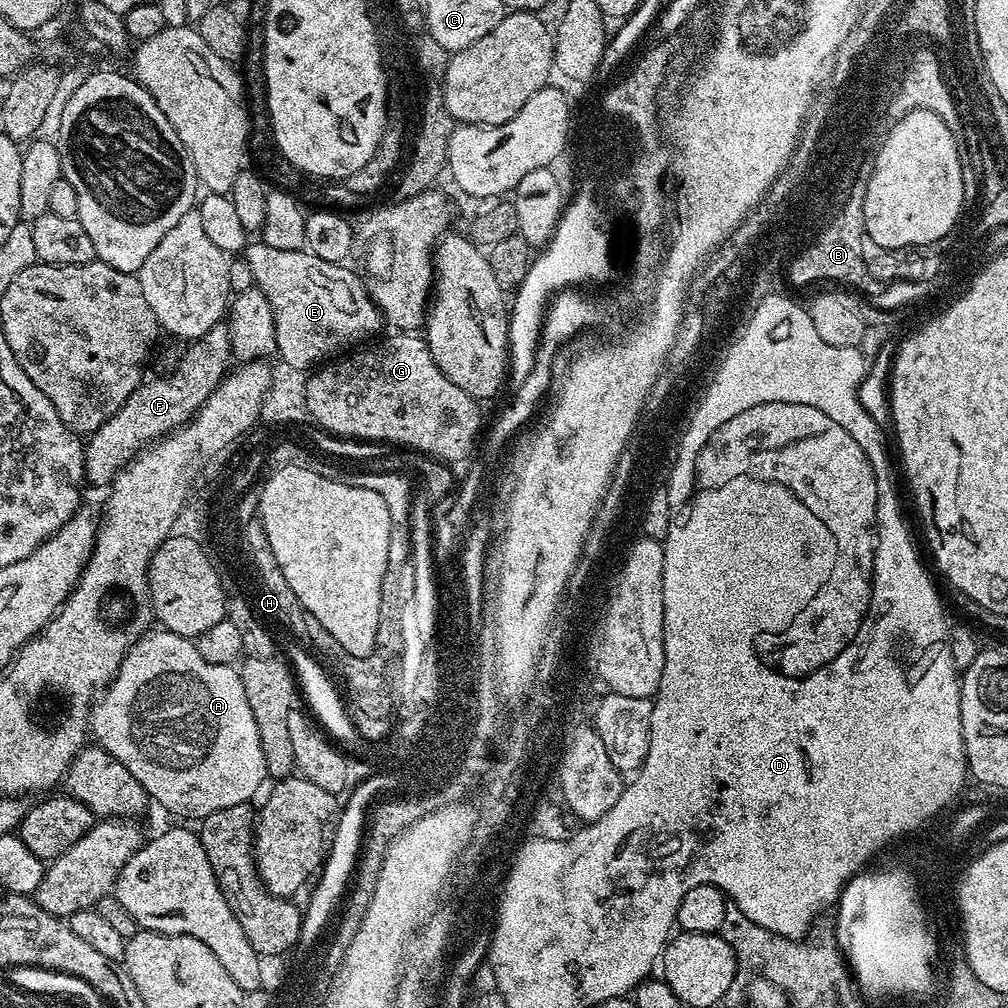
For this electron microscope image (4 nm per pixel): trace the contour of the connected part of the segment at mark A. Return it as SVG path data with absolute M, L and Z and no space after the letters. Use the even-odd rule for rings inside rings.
M149 630L138 638L134 646L122 658L122 666L116 671L116 677L111 684L99 693L98 699L93 703L90 713L90 732L95 743L99 747L105 748L148 793L153 801L156 800L168 812L173 812L176 816L185 816L188 820L199 822L205 816L214 814L214 810L226 810L226 806L238 806L249 803L252 795L260 788L260 783L266 780L268 771L266 770L266 758L262 754L262 742L258 734L258 722L254 720L254 710L250 710L250 702L246 702L246 690L240 681L240 673L231 664L215 664L206 662L202 654L198 654L195 643L187 636L179 636L173 632L163 630Z

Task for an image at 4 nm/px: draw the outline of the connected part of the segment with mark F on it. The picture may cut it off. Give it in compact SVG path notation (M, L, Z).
M221 322L210 326L210 330L206 330L206 334L202 334L196 340L191 341L185 348L188 349L181 354L180 361L177 362L176 369L170 376L143 381L134 390L134 393L130 394L122 407L100 426L98 431L91 433L84 449L84 474L85 481L89 485L102 486L102 488L111 485L116 473L137 452L146 448L148 444L171 435L177 428L187 424L195 416L197 410L205 404L210 394L213 393L224 377L228 375L230 371L228 362L232 362L234 357L232 355L232 330L227 323Z

